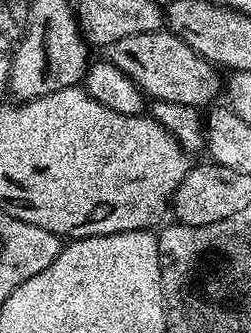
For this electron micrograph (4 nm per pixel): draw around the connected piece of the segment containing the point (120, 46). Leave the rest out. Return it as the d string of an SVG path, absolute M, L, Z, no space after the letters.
M160 30L153 33L128 35L121 38L107 48L107 59L119 66L135 86L144 92L146 97L163 102L183 102L185 106L200 109L201 104L209 106L214 103L216 96L220 97L223 92L223 76L220 76L219 68L213 62L206 60L199 53L191 48L184 40L181 40L175 33L168 30Z

